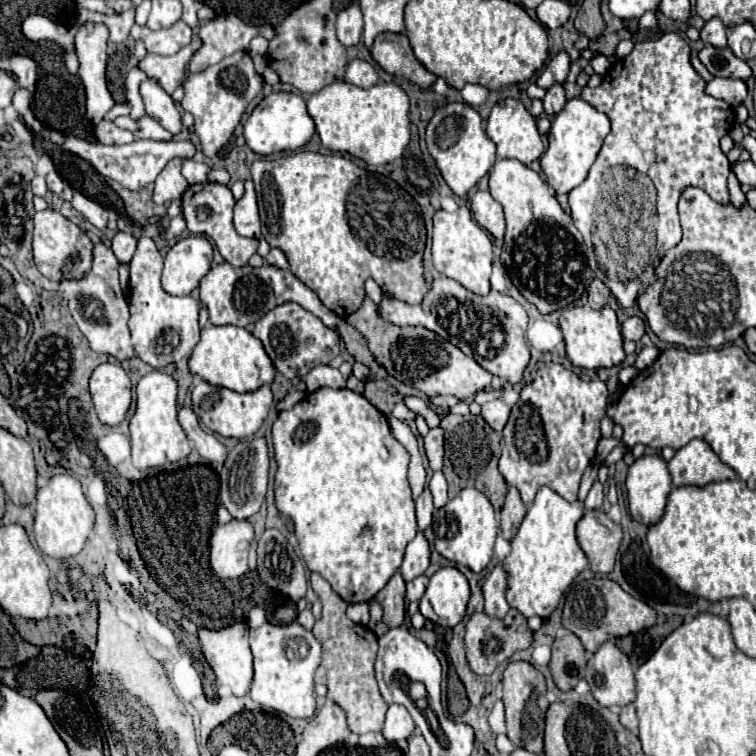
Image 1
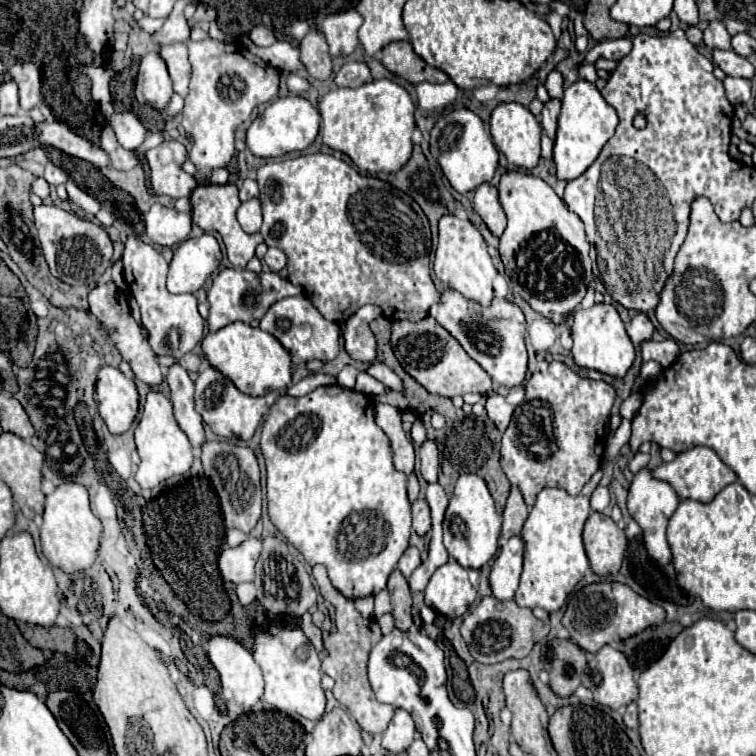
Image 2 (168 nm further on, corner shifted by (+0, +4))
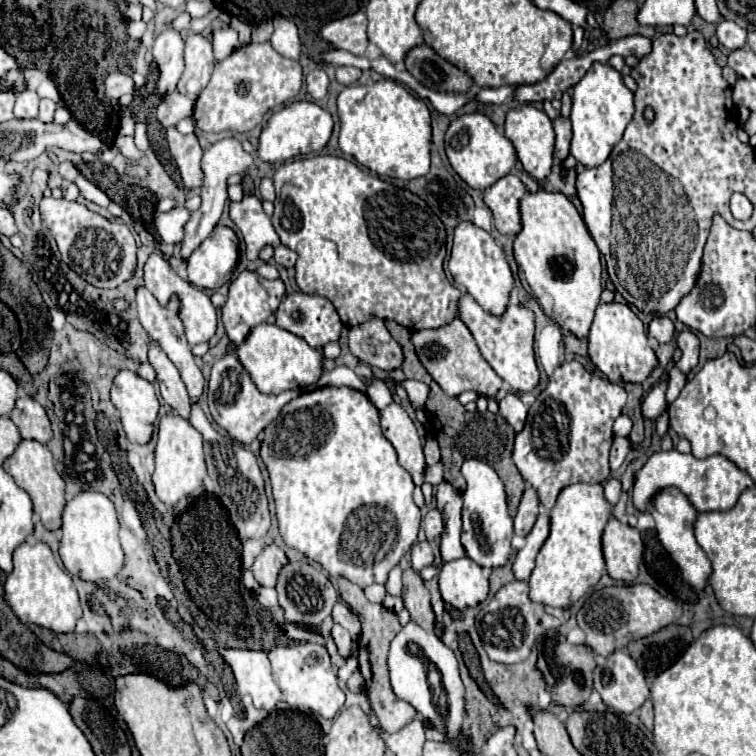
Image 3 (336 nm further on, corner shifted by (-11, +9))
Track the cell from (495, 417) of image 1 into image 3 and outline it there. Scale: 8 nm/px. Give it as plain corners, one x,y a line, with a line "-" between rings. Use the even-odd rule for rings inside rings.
508,392
500,402
500,414
506,418
506,422
516,430
520,432
522,426
524,426
524,420
526,420
526,414
528,414
528,406
522,404
522,400
518,398
518,394
514,392

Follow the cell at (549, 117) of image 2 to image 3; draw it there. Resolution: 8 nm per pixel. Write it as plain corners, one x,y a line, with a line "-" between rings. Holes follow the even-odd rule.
558,116
554,120
554,132
556,132
556,156
562,160
568,156
568,148
570,148
570,138
572,138
572,126
570,126
570,118
566,116

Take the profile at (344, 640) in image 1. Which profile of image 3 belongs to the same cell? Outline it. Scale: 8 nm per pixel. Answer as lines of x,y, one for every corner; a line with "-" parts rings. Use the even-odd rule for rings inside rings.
344,576
338,578
338,590
340,590
340,596
342,600
358,614
360,622
362,622
362,634
358,638
358,648
360,648
360,654
358,654
358,662
360,662
360,672
362,672
362,678
366,682
366,696
370,700
370,708
372,712
376,714
378,722
380,722
380,728
388,734
400,730
402,726
406,726
414,716
416,716
416,710
404,702
404,700
398,700
394,694
392,694
392,688
388,686
388,668
386,668
386,656
388,656
388,646
392,642
392,638
402,630
402,626
398,624
398,618
394,612
386,610
382,604
372,604
366,600
362,588
358,588
356,584
348,582

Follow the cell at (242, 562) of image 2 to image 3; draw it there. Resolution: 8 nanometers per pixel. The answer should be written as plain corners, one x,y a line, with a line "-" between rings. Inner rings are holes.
268,544
262,550
262,554
254,560
250,570
254,578
260,582
260,586
274,586
276,574
280,572
280,566
284,566
284,562
288,562
286,554
276,544

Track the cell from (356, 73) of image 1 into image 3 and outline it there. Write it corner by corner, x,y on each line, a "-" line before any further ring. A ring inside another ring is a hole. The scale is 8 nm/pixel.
338,66
336,68
336,80
344,86
350,86
350,84
356,84
358,78
362,76
362,70
354,68
354,66

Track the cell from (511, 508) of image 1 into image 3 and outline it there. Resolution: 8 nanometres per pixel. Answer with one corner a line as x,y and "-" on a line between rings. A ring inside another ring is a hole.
526,486
520,506
518,506
518,514
514,516
514,532
518,536
526,536
532,530
538,516
538,504
540,502
538,502
536,490
532,486

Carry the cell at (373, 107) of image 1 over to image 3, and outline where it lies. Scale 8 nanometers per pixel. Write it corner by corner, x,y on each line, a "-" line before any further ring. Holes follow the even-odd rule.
384,78
370,86
346,86
338,94
338,118
338,142
342,152
354,156
362,166
380,176
396,176
404,180
428,172
432,136
430,112
428,106
400,82

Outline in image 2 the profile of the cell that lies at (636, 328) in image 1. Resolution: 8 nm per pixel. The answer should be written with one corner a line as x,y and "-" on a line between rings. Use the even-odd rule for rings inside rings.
637,313
631,321
631,325
627,327
627,333
629,333
629,337
635,345
639,345
643,341
649,341
653,331
655,331
655,327
653,327
653,323
649,321
649,317
645,313

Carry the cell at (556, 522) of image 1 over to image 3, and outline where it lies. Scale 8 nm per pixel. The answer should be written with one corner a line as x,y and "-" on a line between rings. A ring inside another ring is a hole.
572,484
562,488
550,512
550,536
540,548
536,568
530,576
530,598
554,608
568,608
600,580
604,556
600,536
610,518
610,504
600,484

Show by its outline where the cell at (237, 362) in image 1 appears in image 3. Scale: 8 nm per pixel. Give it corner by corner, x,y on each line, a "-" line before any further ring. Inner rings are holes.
262,322
254,326
246,340
236,346
236,354
262,394
280,394
292,388
306,388
314,384
322,372
322,354
310,348
304,338
282,330
276,324

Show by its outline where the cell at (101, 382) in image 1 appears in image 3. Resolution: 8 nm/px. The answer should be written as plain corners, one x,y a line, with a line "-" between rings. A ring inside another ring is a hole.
120,370
116,374
116,378
114,378
114,386
112,386
110,398
112,398
112,404
116,406
116,410
120,412
120,422
124,426
124,432
126,432
128,440
130,442
138,442
138,444
148,442
150,436
152,436
154,420
158,416
158,398
154,394
154,386
148,380
140,378
132,370

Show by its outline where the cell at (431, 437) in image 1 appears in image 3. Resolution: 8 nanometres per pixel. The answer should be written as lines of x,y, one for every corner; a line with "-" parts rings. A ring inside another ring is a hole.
438,462
438,464
434,464
434,466
428,468
428,472
426,472
426,482
430,482
430,484
434,486
434,484
440,484
442,480
444,480
444,464

